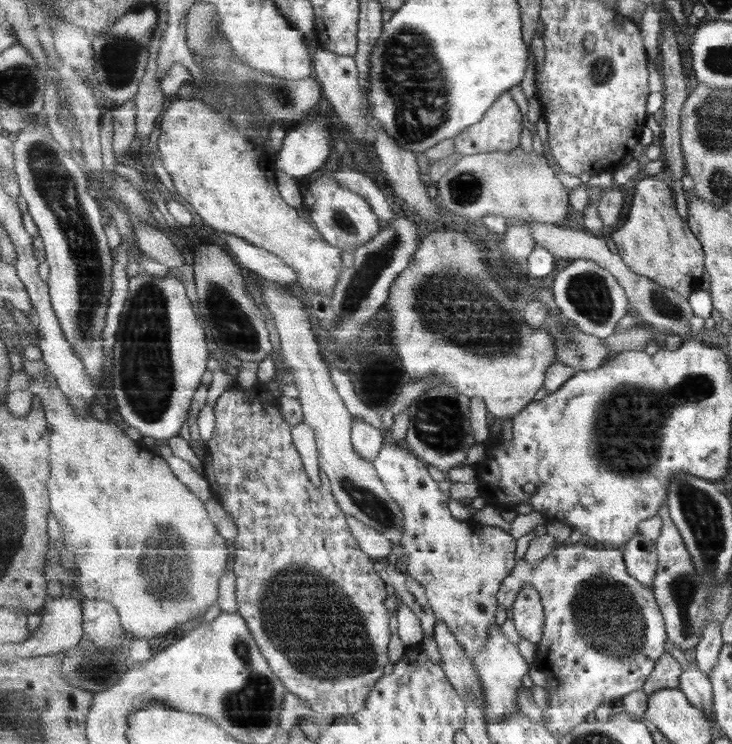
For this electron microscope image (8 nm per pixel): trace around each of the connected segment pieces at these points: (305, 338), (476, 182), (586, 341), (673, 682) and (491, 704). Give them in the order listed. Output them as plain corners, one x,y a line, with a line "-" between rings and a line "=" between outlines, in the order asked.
265,280
260,286
260,292
278,332
281,362
295,375
293,385
299,393
296,399
302,410
303,422
316,432
319,466
330,478
332,491
340,508
363,524
378,530
393,543
399,543
404,536
405,512
385,488
373,462
361,457
352,444
354,417
333,384
332,373
319,352
319,344
315,340
303,302
287,287
=
519,146
511,152
495,151
463,155
438,183
441,199
437,200
443,200
443,206
447,206
451,212
465,218
483,218
487,214
497,214
509,219
557,225
557,222
565,220
565,214
567,214
567,192
551,172
547,158
534,151
526,152
=
548,314
542,326
555,341
556,361
570,366
573,372
599,368
609,352
602,339
581,332
572,320
559,316
=
664,653
655,661
641,689
646,695
659,689
677,689
681,673
679,664
668,653
=
500,626
490,630
483,650
477,657
472,657
474,667
482,682
486,698
486,722
498,723
505,716
522,712
519,705
520,690
524,686
524,676
529,672
530,664
521,656
517,643
509,642

